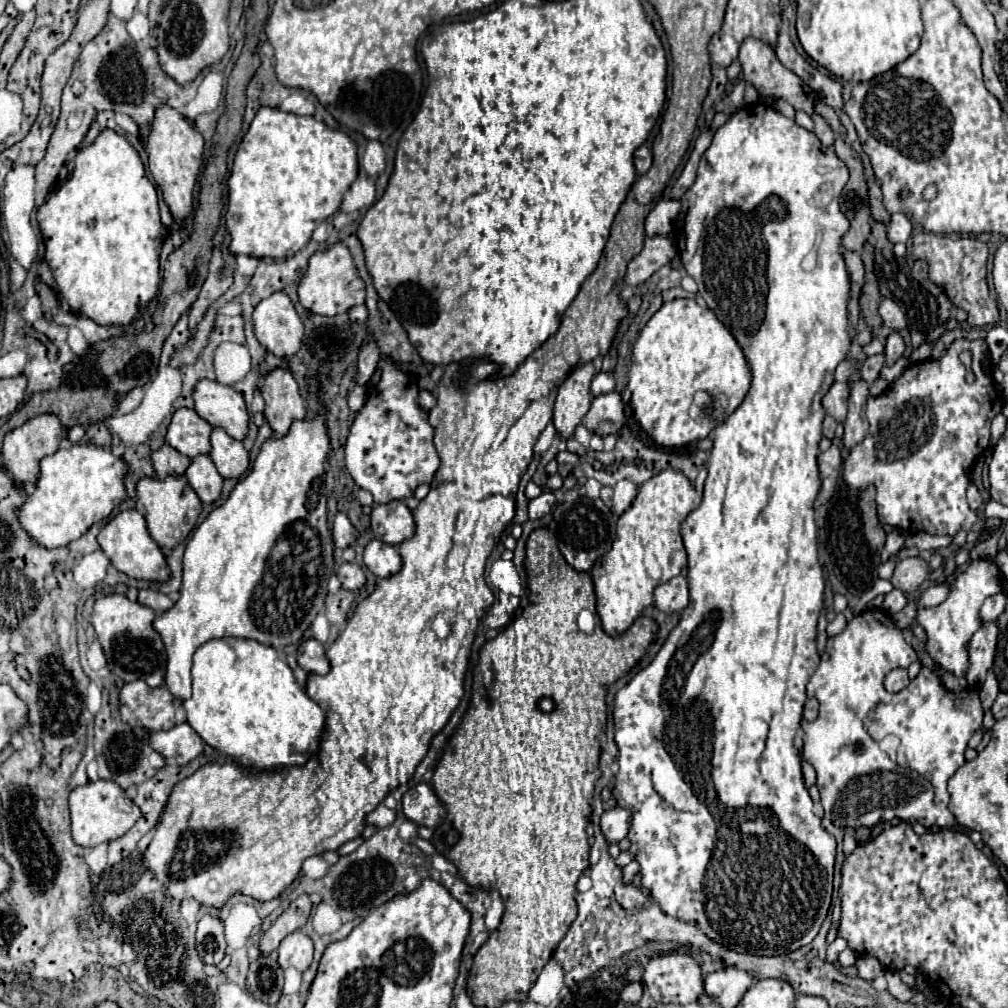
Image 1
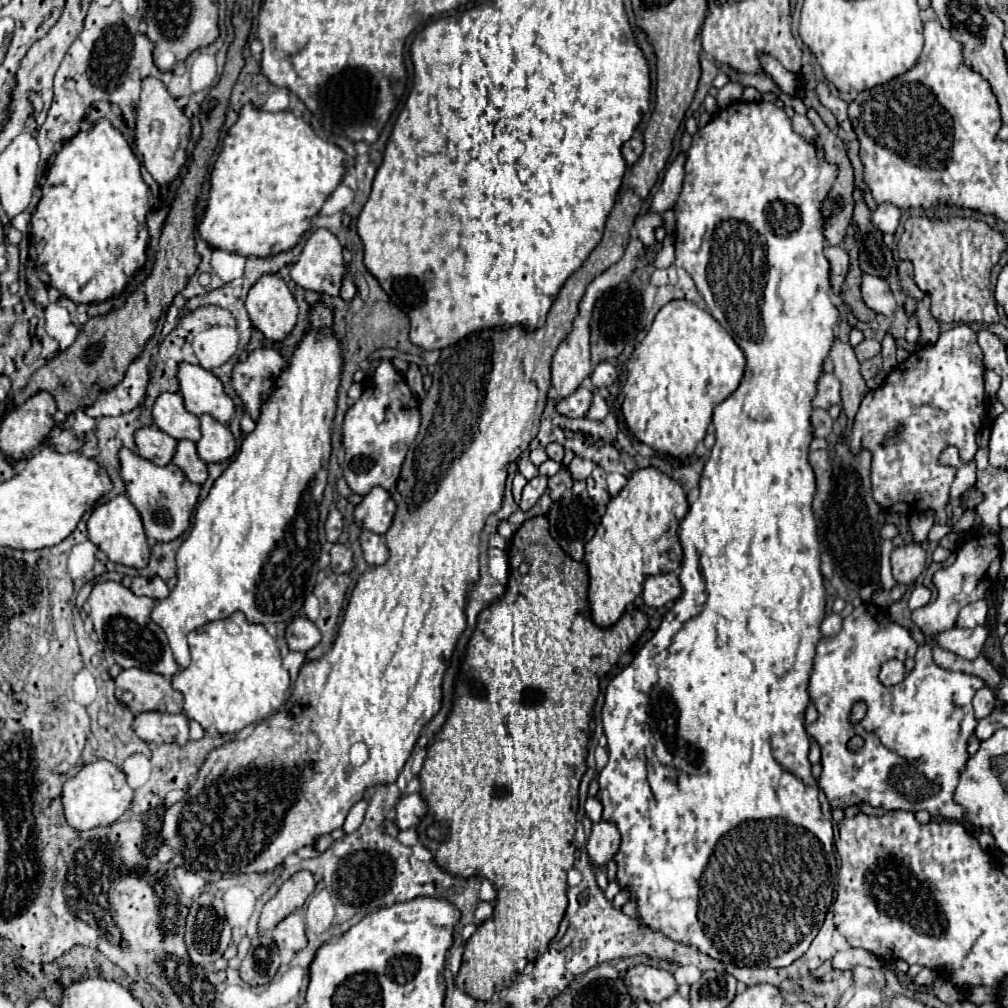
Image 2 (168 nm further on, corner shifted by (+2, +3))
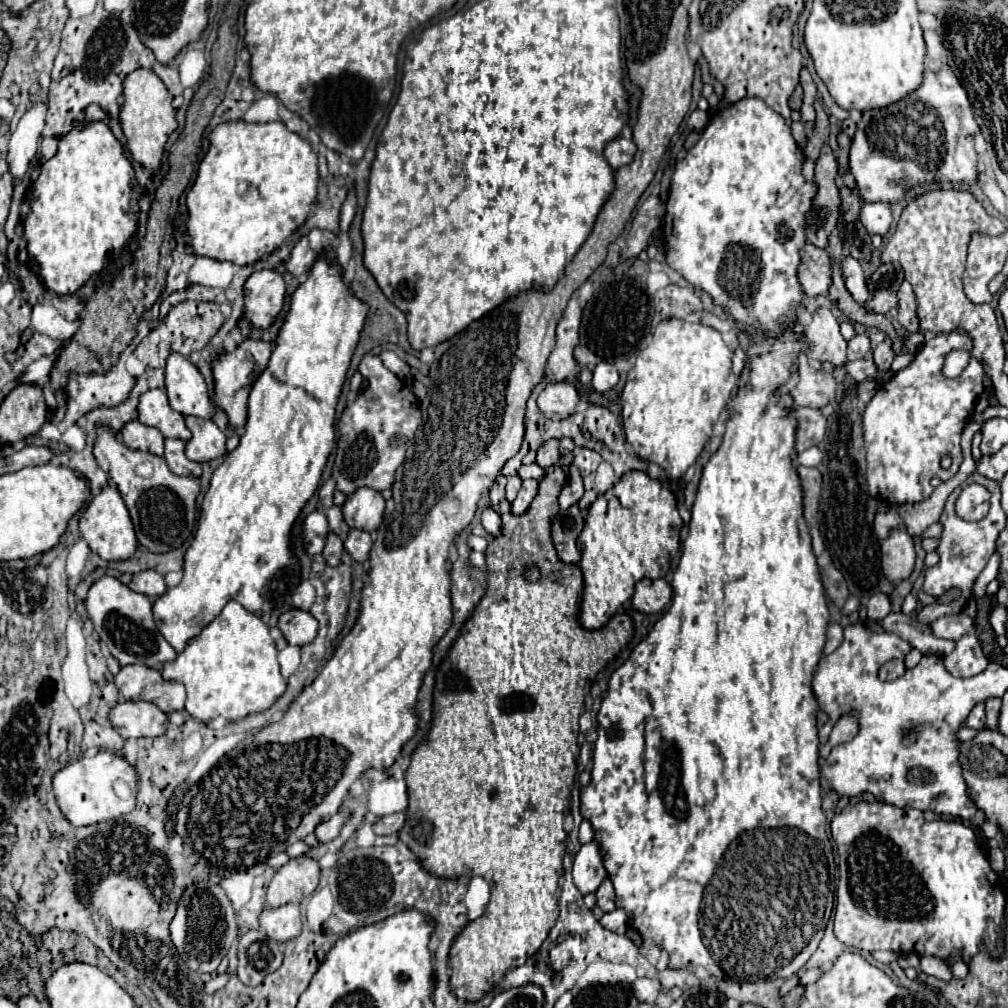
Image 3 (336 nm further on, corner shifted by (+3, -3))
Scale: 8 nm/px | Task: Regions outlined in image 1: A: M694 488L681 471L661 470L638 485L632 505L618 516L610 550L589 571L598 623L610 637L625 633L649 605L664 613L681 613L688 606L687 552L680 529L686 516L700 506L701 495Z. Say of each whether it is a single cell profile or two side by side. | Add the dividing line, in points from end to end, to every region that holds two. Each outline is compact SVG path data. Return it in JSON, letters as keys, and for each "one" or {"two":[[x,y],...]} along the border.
{"A":{"two":[[684,573],[672,576],[658,584],[653,589],[653,604]]}}

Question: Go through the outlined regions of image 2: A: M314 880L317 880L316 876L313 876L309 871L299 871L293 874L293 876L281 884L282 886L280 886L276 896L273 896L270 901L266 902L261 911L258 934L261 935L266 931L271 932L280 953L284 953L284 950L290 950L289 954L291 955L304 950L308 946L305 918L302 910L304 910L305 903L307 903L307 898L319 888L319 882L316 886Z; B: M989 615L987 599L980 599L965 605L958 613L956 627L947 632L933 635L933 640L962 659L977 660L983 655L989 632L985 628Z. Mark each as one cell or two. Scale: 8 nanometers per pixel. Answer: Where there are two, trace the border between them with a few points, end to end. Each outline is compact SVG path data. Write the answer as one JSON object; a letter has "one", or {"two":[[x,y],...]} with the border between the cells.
{"A":{"two":[[301,911],[296,910],[290,913],[269,931]]},"B":{"two":[[984,625],[970,627],[956,627]]}}

